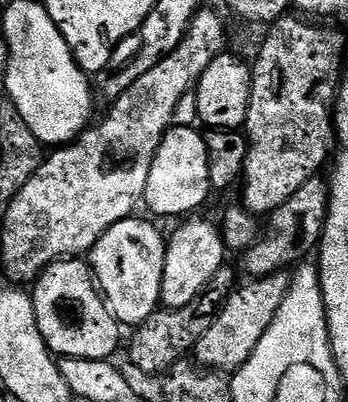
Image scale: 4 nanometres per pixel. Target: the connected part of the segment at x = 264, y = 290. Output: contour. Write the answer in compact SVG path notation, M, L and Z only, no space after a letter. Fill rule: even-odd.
M285 271L273 272L270 276L260 276L250 278L245 281L247 284L242 284L233 289L230 295L226 297L226 303L218 310L213 322L208 326L208 330L204 330L204 334L193 346L192 356L199 360L201 367L206 370L218 370L214 368L232 368L238 370L254 353L254 348L257 347L263 333L266 332L270 321L274 319L275 313L278 310L278 305L284 299L284 293L288 288L288 276Z

